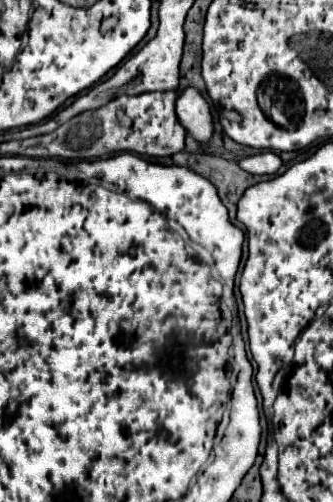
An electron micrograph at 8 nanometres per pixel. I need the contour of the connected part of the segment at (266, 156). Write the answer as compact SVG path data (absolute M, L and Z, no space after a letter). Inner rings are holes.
M263 151L239 161L239 167L251 175L275 175L281 167L281 157L273 151Z

